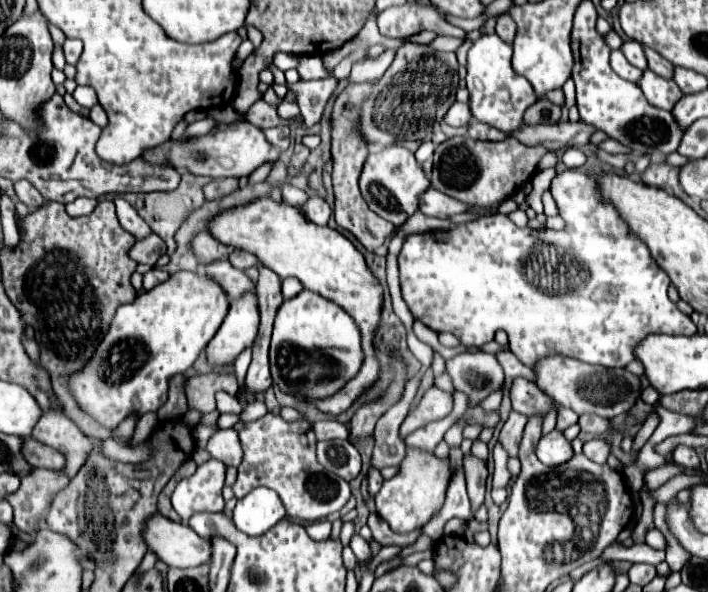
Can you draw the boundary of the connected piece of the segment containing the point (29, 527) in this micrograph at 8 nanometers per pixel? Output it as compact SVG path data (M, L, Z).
M35 469L29 471L23 477L23 485L13 493L5 495L5 499L13 507L13 523L25 531L33 533L39 525L39 521L45 515L45 509L51 505L53 495L65 487L69 479L61 471L49 471L49 469Z

